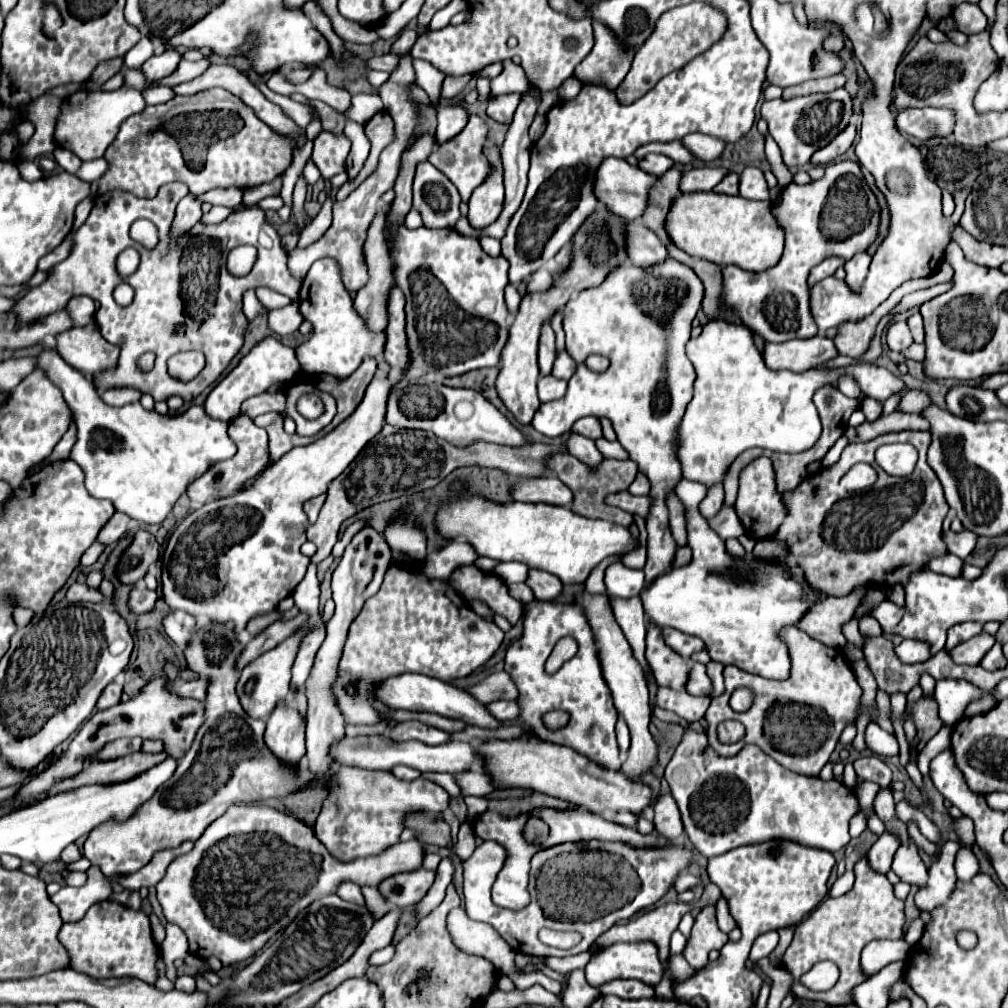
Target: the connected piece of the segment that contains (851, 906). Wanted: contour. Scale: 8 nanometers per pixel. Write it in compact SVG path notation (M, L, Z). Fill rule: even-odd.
M862 856L856 862L854 888L840 898L822 900L822 904L796 926L794 940L788 946L782 960L784 968L788 968L796 978L796 986L792 986L792 990L796 992L798 998L822 1000L830 1006L850 1002L850 990L860 982L864 982L864 976L860 974L862 948L878 938L898 940L902 938L902 928L904 928L904 902L894 896L892 884L888 882L886 874L874 872L870 868L870 862L866 862L866 856ZM822 960L830 960L840 968L840 980L828 992L812 992L800 984L800 976Z

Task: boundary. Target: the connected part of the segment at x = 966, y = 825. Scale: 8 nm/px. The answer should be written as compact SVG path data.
M964 816L960 820L954 820L954 828L960 836L960 844L972 848L972 844L974 844L974 824L972 824L972 820L968 816Z

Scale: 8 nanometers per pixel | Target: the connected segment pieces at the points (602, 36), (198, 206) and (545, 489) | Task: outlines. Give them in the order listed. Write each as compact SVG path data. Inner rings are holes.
M596 20L592 28L596 44L592 52L586 56L586 60L578 64L574 76L582 84L594 84L604 86L608 90L616 90L628 74L636 50L618 40L618 36L614 36L612 30L604 26L600 20Z
M196 194L184 196L176 208L176 218L172 226L174 236L180 236L186 230L190 230L200 218L202 218L202 200Z
M532 478L526 482L516 482L512 498L518 502L546 502L556 506L570 506L574 494L558 478Z

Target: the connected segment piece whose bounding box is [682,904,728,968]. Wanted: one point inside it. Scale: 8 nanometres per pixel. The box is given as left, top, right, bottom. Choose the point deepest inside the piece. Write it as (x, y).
(704, 937)

